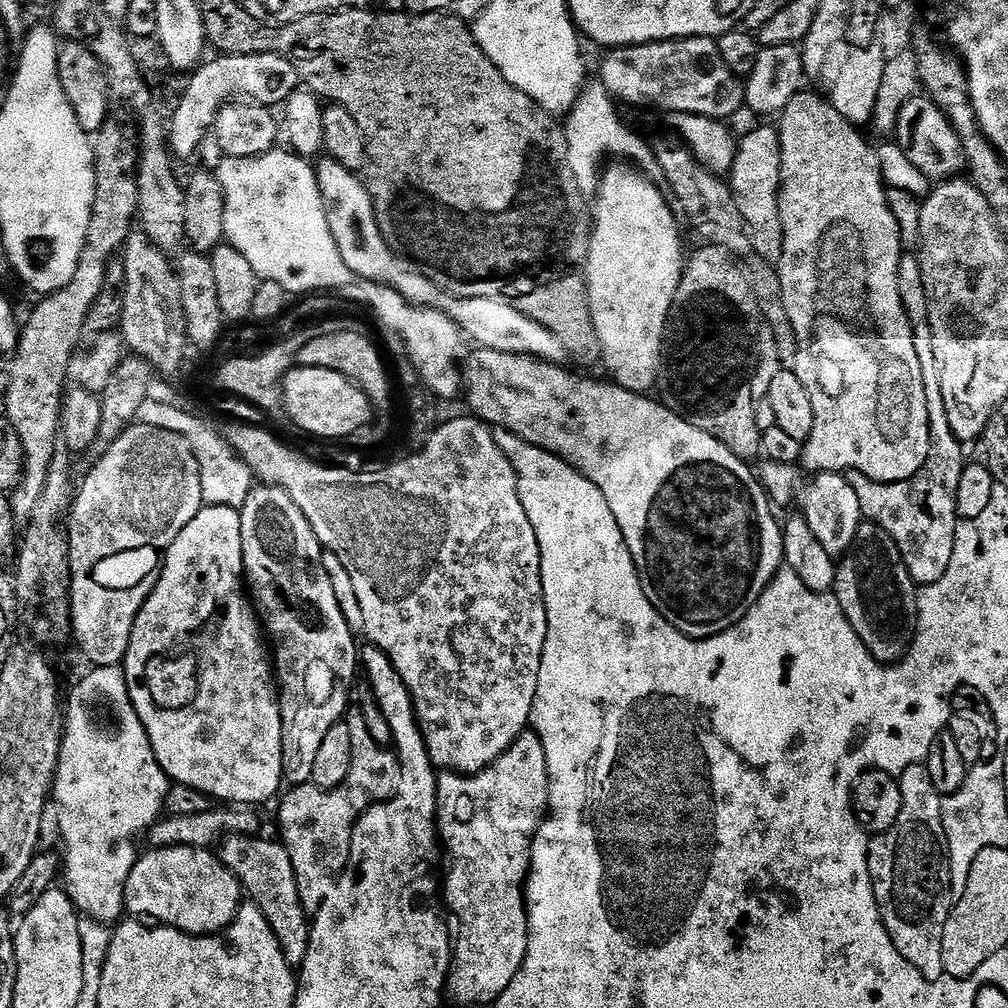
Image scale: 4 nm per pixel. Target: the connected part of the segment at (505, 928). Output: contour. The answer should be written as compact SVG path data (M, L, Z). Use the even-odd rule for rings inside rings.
M525 730L511 746L490 766L481 772L465 774L462 772L441 771L436 777L436 814L438 817L438 836L443 847L452 855L452 869L448 872L448 881L442 884L442 900L448 903L448 908L460 919L460 929L454 932L454 955L452 966L448 974L446 985L449 995L462 1004L488 1004L491 1005L510 986L510 982L518 974L522 962L526 958L528 949L528 905L526 903L526 885L528 872L532 869L532 839L544 823L548 814L548 771L546 770L546 750L542 746L540 737L535 731Z

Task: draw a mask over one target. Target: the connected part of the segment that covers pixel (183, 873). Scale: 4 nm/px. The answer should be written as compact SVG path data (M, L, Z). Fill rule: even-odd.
M152 848L137 859L134 870L130 870L130 878L126 878L124 907L129 917L147 918L157 925L177 928L179 932L188 932L192 936L211 936L223 933L232 923L242 903L240 891L240 879L223 864L215 851L206 848Z

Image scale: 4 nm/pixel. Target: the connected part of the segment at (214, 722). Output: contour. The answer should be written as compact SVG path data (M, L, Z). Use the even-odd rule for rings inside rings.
M226 506L201 508L194 522L190 522L190 526L186 526L186 530L182 530L182 534L178 534L178 538L174 538L167 552L163 553L160 577L150 598L146 598L142 610L136 615L130 634L130 646L124 655L122 667L124 681L128 683L132 711L136 713L136 719L140 724L146 726L146 734L150 738L154 758L158 758L158 766L162 766L162 770L172 784L185 784L194 790L204 792L213 801L227 802L232 806L261 806L260 804L266 803L279 790L284 771L282 770L282 714L278 681L274 675L274 664L270 659L269 649L262 639L262 625L258 619L258 613L246 599L242 522L237 509Z

